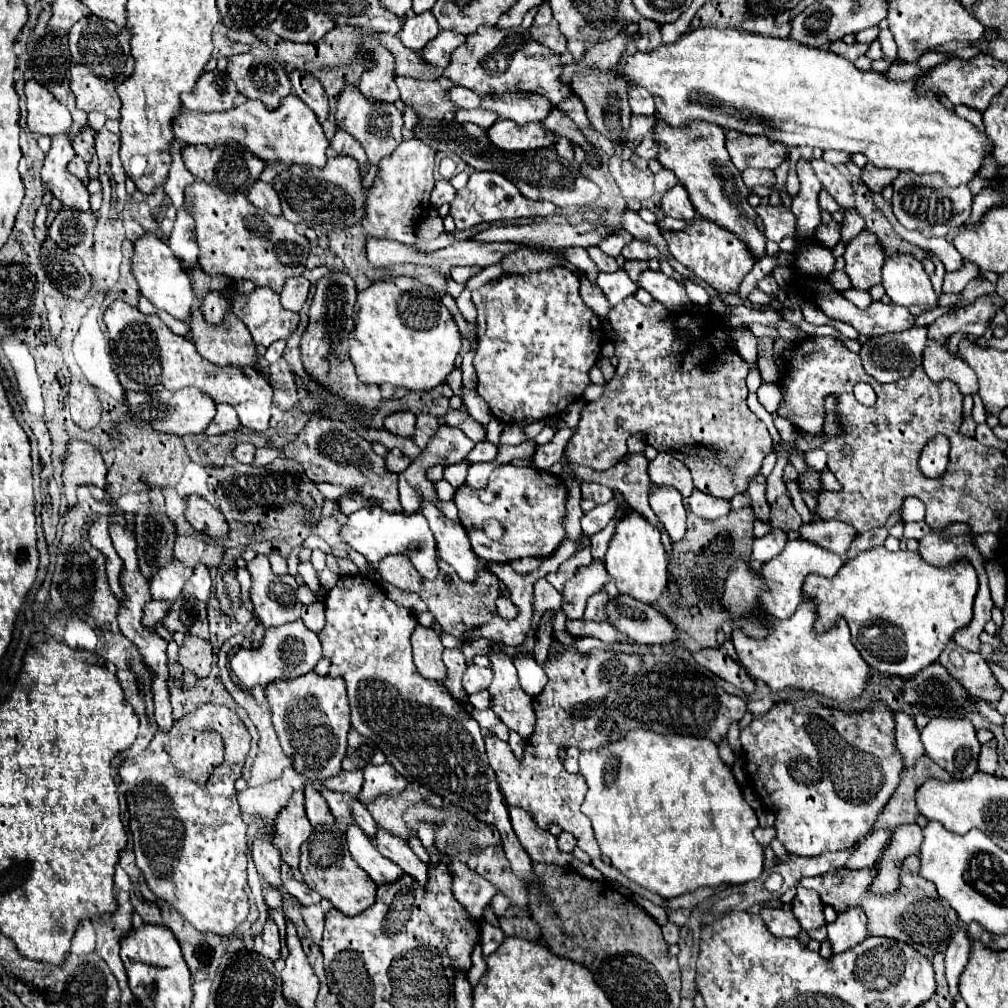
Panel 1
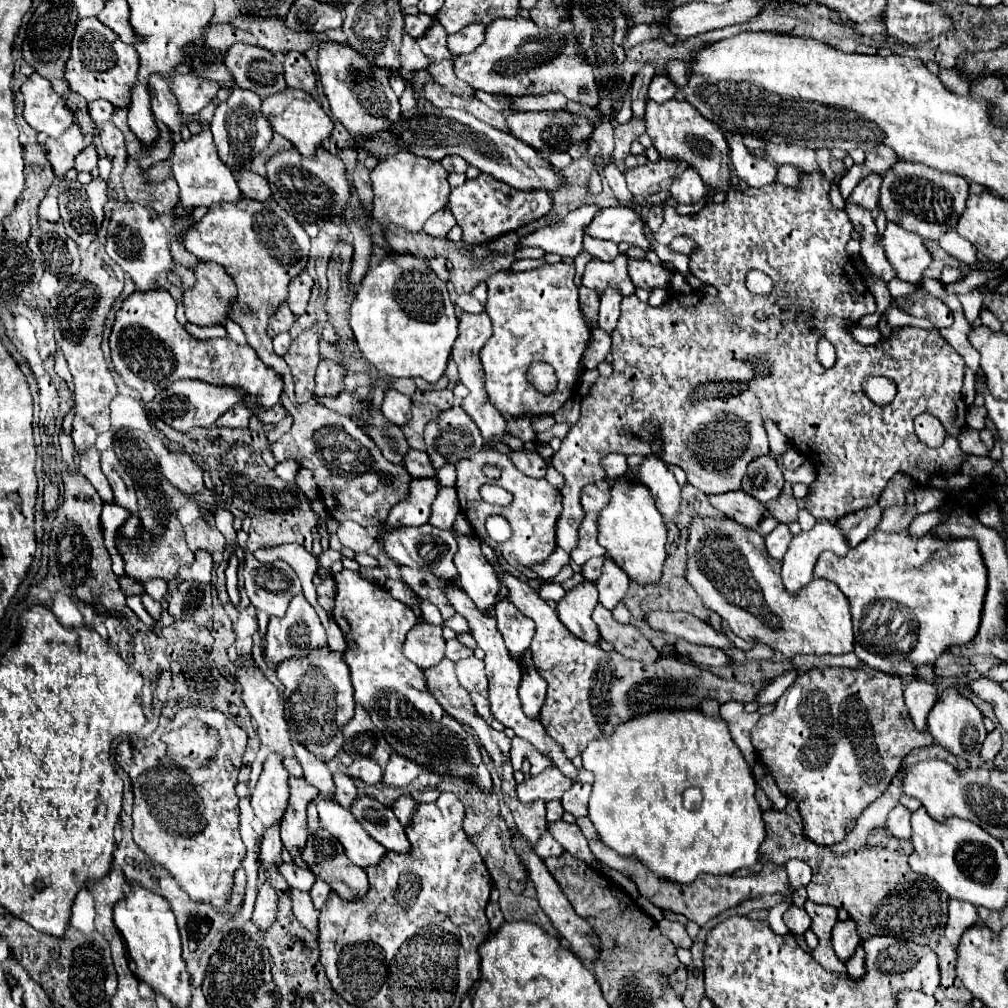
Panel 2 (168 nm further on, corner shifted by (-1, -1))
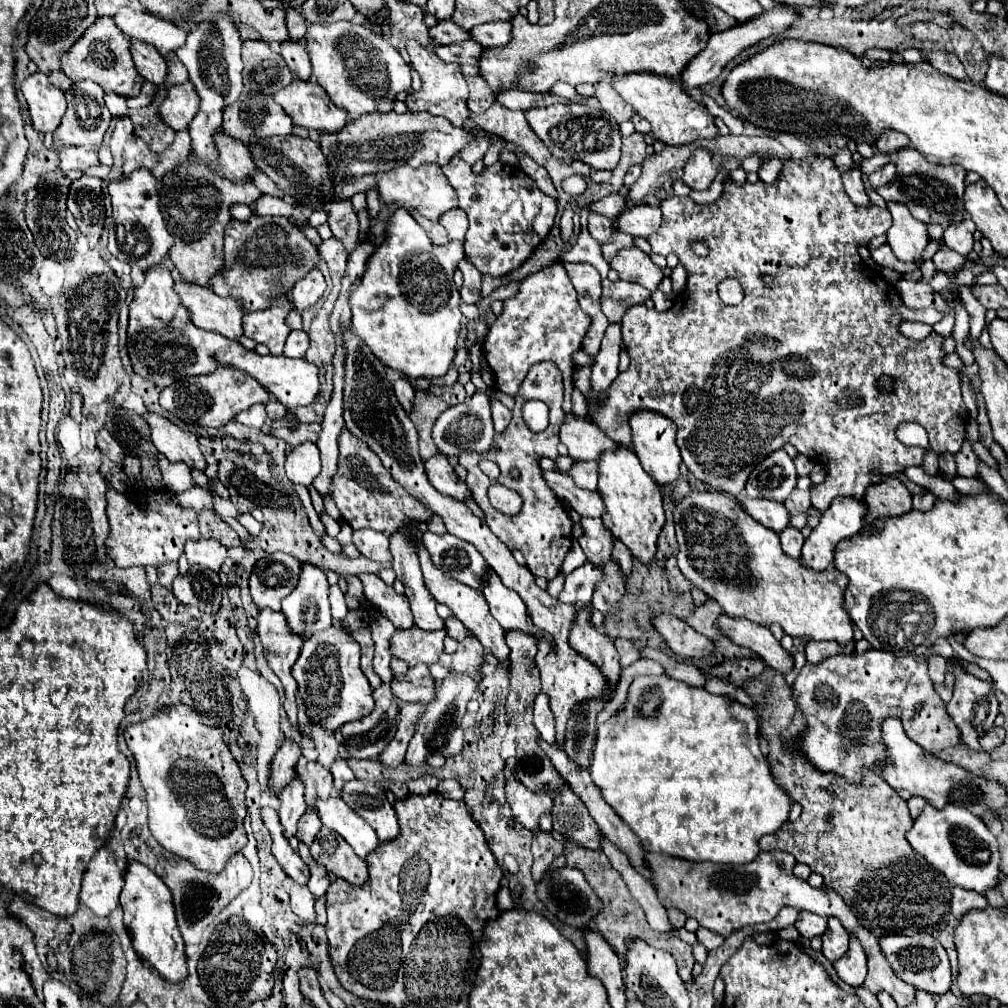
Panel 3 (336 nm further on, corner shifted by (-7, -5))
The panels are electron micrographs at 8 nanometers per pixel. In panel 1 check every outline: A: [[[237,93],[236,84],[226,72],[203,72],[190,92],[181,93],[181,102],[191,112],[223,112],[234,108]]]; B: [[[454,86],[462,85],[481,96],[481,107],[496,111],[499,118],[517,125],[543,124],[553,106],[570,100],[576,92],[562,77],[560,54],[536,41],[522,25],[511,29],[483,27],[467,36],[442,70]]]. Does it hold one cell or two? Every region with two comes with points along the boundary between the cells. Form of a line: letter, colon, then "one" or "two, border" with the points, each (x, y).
A: one
B: two, border (481, 97), (504, 92), (540, 93), (553, 105)

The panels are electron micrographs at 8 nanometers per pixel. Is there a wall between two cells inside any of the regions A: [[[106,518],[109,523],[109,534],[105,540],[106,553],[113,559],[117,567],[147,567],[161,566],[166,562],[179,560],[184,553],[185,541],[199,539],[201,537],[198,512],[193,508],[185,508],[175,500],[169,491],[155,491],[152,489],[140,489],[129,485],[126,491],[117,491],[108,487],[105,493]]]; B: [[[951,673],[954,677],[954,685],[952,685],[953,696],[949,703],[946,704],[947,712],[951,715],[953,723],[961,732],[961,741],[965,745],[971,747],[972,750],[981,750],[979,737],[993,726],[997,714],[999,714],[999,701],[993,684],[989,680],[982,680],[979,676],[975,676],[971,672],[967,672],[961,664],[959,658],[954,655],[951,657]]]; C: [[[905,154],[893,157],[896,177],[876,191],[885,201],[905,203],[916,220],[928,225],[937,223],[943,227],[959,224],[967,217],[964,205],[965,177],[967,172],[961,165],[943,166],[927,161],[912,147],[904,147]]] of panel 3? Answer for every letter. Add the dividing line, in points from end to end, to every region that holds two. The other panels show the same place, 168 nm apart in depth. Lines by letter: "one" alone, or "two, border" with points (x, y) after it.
A: one
B: one
C: one

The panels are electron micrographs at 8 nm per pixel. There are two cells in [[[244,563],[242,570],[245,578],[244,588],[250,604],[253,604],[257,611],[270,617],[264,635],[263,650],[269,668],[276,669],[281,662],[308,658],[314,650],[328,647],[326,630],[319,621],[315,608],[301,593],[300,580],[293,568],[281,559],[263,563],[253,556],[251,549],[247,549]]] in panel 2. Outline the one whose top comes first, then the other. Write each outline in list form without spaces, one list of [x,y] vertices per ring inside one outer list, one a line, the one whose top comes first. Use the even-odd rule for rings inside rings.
[[[247,549],[243,564],[243,578],[245,578],[245,592],[249,597],[250,604],[269,617],[282,618],[289,607],[289,601],[302,592],[299,577],[293,571],[293,568],[278,559],[269,563],[263,563],[253,556],[252,550]]]
[[[302,593],[289,601],[289,607],[282,618],[270,617],[264,635],[263,650],[263,656],[269,668],[276,669],[281,662],[308,658],[314,650],[328,647],[326,630],[319,620],[315,608],[309,604]]]

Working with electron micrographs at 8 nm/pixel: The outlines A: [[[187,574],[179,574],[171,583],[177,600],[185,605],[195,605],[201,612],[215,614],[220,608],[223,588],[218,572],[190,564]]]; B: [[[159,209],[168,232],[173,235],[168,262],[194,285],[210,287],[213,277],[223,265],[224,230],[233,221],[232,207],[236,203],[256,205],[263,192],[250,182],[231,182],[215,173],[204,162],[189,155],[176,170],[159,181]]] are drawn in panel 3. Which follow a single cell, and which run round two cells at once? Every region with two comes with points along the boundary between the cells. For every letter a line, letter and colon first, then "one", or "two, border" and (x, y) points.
A: one
B: one

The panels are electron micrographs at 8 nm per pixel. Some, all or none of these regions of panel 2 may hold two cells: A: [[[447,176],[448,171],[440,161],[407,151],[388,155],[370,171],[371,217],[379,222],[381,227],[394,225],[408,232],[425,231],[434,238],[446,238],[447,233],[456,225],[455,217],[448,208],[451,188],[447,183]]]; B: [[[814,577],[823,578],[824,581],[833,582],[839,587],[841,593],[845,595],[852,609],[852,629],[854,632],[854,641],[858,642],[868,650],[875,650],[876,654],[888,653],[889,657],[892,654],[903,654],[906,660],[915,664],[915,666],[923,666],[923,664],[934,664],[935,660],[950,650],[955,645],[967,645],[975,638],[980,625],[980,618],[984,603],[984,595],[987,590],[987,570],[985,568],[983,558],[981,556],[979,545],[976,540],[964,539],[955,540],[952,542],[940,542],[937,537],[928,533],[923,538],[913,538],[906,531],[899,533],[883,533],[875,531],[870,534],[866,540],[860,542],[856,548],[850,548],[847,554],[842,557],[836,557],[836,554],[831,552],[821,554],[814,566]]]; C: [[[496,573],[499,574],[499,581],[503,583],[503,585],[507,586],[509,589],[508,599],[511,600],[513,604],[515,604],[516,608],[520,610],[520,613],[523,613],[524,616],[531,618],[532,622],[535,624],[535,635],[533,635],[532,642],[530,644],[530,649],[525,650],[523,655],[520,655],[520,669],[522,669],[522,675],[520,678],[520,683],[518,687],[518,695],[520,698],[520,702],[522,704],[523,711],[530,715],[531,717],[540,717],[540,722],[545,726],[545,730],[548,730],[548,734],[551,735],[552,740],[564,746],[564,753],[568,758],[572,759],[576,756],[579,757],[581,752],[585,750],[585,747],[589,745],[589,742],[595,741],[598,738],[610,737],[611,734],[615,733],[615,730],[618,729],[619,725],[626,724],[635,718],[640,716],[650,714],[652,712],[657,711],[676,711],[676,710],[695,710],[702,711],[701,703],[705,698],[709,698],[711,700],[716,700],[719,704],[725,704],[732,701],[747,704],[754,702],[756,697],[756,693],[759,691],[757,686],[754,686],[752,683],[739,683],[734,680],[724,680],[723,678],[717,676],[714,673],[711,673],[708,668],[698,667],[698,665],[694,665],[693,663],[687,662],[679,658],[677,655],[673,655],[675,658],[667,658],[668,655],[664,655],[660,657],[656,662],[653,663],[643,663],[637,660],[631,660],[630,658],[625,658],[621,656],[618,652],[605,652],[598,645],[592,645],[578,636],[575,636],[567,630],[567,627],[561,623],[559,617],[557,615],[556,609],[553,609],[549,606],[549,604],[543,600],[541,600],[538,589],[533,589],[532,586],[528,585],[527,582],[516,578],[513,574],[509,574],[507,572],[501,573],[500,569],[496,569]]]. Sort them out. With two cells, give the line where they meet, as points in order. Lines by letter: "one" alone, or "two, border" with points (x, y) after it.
A: two, border (447, 207), (445, 206), (435, 211), (422, 224), (422, 230)
B: one
C: two, border (530, 648), (534, 664), (547, 685), (539, 710), (540, 716)

